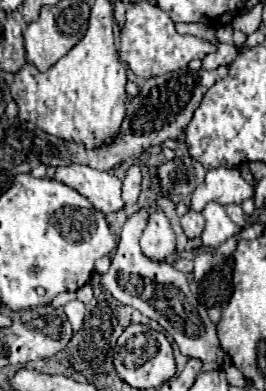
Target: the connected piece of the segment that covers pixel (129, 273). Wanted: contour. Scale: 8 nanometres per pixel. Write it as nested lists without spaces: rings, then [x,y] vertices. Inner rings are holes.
[[[148,204],[148,206],[140,208],[138,212],[134,212],[132,216],[128,216],[128,220],[120,232],[120,242],[118,242],[116,254],[112,258],[112,266],[104,274],[96,272],[90,280],[90,284],[104,286],[118,302],[136,308],[150,320],[156,320],[174,338],[174,342],[178,344],[182,354],[186,354],[190,358],[198,358],[202,362],[214,362],[216,354],[220,350],[216,326],[210,322],[208,314],[206,314],[206,320],[200,318],[198,302],[194,304],[196,298],[192,296],[192,292],[188,288],[186,274],[178,272],[172,264],[166,264],[166,262],[152,264],[152,260],[148,260],[140,252],[138,240],[148,224],[150,214],[154,214],[154,204]]]

